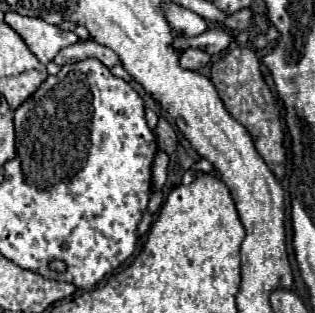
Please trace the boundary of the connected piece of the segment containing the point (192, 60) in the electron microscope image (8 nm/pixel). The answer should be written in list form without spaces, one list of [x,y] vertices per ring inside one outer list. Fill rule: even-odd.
[[[185,50],[181,56],[179,56],[179,64],[187,70],[201,70],[203,66],[207,66],[211,62],[211,56],[201,52],[201,50]]]

